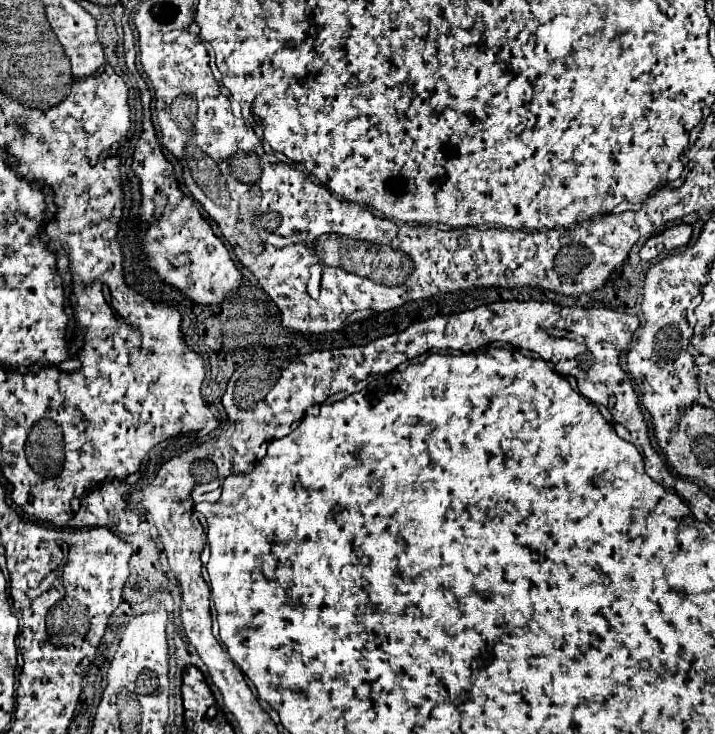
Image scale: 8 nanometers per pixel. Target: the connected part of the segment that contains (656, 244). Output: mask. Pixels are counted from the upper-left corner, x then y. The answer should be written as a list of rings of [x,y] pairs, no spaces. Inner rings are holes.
[[[689,224],[671,226],[671,228],[663,230],[661,234],[653,236],[653,238],[649,238],[645,242],[645,246],[639,252],[641,260],[649,262],[649,260],[657,258],[663,252],[669,252],[669,250],[675,250],[675,248],[683,248],[683,246],[687,246],[689,238],[691,238],[691,226]]]

